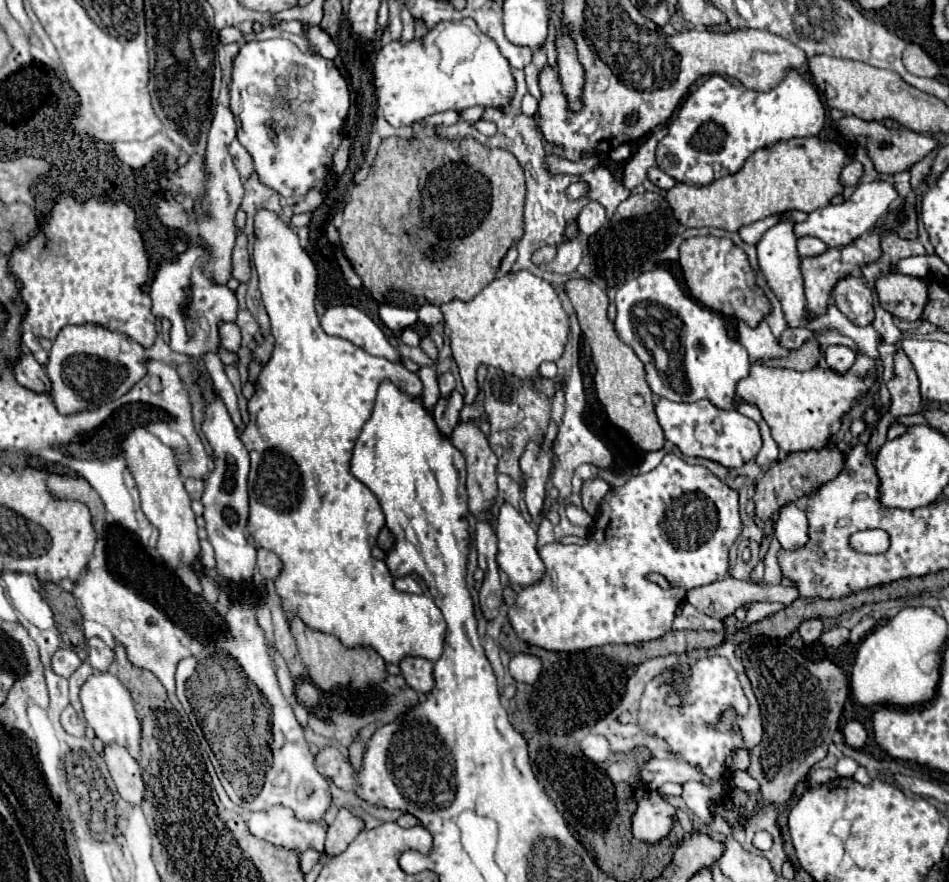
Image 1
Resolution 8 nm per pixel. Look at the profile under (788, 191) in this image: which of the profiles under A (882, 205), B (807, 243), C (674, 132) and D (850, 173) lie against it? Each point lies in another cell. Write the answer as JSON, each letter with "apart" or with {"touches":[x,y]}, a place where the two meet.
{"A":{"touches":[819,207]},"B":"apart","C":{"touches":[765,148]},"D":{"touches":[840,172]}}

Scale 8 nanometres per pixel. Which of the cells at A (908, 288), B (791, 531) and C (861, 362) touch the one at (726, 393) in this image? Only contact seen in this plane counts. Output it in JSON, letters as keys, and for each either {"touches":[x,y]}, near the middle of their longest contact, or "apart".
{"A":"apart","B":"apart","C":{"touches":[737,383]}}

